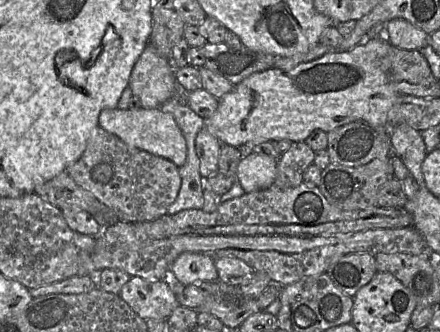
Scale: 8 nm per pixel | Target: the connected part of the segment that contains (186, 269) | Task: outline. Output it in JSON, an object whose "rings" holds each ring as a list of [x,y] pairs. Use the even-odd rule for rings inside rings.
{"rings":[[[184,252],[173,262],[170,274],[183,285],[198,281],[216,281],[215,260],[202,253]]]}

